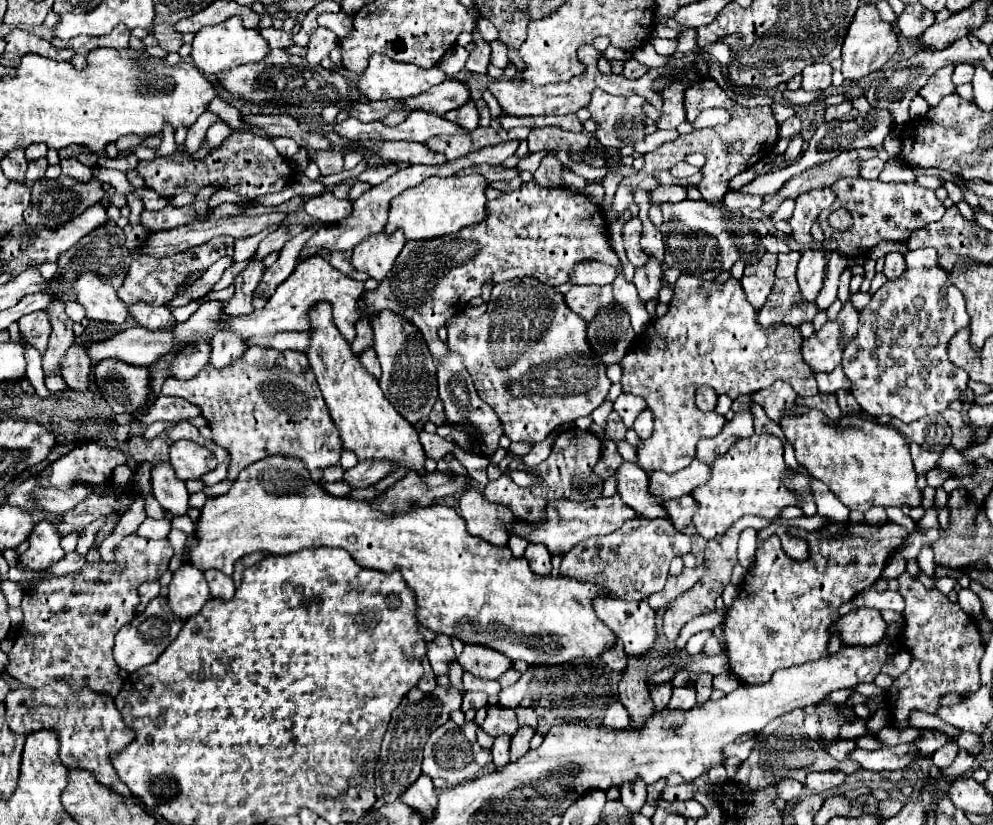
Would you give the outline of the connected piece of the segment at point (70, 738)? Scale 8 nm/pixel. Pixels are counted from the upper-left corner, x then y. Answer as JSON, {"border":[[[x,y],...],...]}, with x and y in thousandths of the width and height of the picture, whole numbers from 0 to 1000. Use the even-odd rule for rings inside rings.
{"border":[[[55,825],[43,835],[15,835],[5,847],[7,879],[13,888],[29,891],[33,886],[55,886],[61,898],[61,922],[67,932],[90,935],[102,952],[112,959],[132,966],[132,959],[122,949],[118,935],[112,930],[112,913],[126,908],[134,896],[134,886],[126,879],[118,862],[114,845],[92,838],[90,833],[78,835],[65,825]]]}

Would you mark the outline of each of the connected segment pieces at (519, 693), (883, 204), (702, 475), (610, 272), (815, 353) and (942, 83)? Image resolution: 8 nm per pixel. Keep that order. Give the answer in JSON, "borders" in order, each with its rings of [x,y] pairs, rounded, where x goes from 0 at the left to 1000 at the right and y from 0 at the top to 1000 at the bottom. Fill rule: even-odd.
{"borders":[[[[533,811],[531,816],[525,818],[525,823],[523,823],[519,830],[507,835],[507,838],[503,840],[503,855],[511,857],[511,859],[519,859],[519,857],[525,852],[525,847],[529,845],[529,838],[531,838],[531,830],[533,830],[533,825],[535,825],[535,818],[537,818],[537,813]]],[[[849,215],[849,217],[845,217],[843,222],[837,224],[837,232],[841,234],[841,246],[825,261],[825,273],[827,273],[831,287],[839,288],[843,292],[843,304],[849,307],[851,312],[873,312],[875,302],[881,299],[881,297],[887,295],[887,292],[913,292],[915,285],[917,285],[921,278],[925,278],[925,275],[930,275],[930,273],[934,273],[934,270],[940,270],[940,268],[948,265],[950,258],[952,258],[952,251],[950,251],[950,246],[942,239],[942,234],[940,234],[938,229],[932,229],[932,227],[923,224],[923,222],[889,222],[889,219],[885,219],[885,217],[873,219],[873,217],[869,217],[869,215]],[[845,251],[855,253],[857,261],[859,261],[859,275],[857,275],[855,280],[851,280],[851,282],[843,282],[843,280],[840,280],[833,273],[835,256],[841,256],[841,253],[845,253]]],[[[698,556],[694,566],[682,573],[670,573],[670,571],[656,571],[656,588],[654,593],[658,600],[666,607],[682,605],[686,600],[694,600],[698,593],[702,593],[706,585],[714,583],[714,564]]],[[[581,319],[573,343],[577,345],[613,345],[621,336],[621,328],[609,319]]],[[[853,365],[841,389],[833,389],[821,406],[807,418],[807,430],[821,452],[839,450],[849,433],[851,418],[861,408],[865,394],[865,377]]],[[[948,81],[940,93],[936,93],[934,103],[925,108],[925,115],[936,125],[936,127],[944,127],[952,115],[958,115],[962,110],[962,103],[958,98],[958,88],[960,81]]]]}

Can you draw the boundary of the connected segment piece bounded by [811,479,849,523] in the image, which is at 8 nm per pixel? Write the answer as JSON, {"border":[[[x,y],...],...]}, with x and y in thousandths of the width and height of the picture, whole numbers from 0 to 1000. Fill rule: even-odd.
{"border":[[[819,581],[817,583],[817,600],[823,610],[825,624],[831,624],[843,634],[849,634],[855,629],[855,617],[835,595],[835,590],[831,590],[831,585],[825,585]]]}

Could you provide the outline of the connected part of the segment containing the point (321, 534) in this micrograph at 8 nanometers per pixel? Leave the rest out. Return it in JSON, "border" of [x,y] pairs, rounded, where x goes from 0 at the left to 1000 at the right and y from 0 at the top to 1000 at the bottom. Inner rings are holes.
{"border":[[[267,554],[259,561],[255,561],[253,566],[245,568],[239,578],[239,583],[235,585],[235,590],[227,598],[227,600],[221,600],[219,605],[210,605],[204,617],[202,617],[202,624],[196,634],[196,646],[198,651],[198,661],[192,663],[188,668],[188,675],[186,675],[186,682],[192,682],[196,685],[198,690],[202,692],[208,692],[208,690],[219,690],[227,697],[233,697],[235,695],[235,682],[257,670],[257,668],[267,668],[267,670],[275,670],[275,673],[289,673],[289,670],[297,670],[297,668],[303,668],[303,665],[309,665],[309,663],[345,663],[347,668],[353,670],[353,675],[360,680],[360,685],[364,687],[370,687],[370,690],[380,690],[380,692],[388,692],[388,695],[394,695],[394,692],[402,692],[410,709],[416,712],[418,721],[420,721],[420,750],[426,760],[438,765],[438,767],[446,767],[446,770],[452,770],[452,772],[460,772],[462,777],[466,779],[480,779],[480,782],[488,782],[488,784],[494,784],[498,789],[505,789],[509,796],[513,796],[515,801],[519,799],[527,799],[529,804],[533,804],[535,808],[545,808],[545,806],[565,806],[565,804],[573,804],[573,801],[579,801],[579,799],[593,799],[593,801],[599,801],[605,796],[607,789],[611,789],[613,784],[621,782],[621,772],[617,770],[617,765],[599,745],[597,741],[597,726],[601,724],[611,724],[613,716],[609,716],[607,712],[597,712],[595,707],[583,707],[581,702],[573,702],[573,699],[547,699],[547,697],[539,697],[533,685],[531,685],[531,678],[529,675],[517,675],[515,665],[513,663],[501,663],[501,661],[494,661],[492,656],[488,653],[480,653],[476,648],[472,648],[470,639],[468,639],[468,629],[464,629],[462,622],[458,622],[458,617],[454,615],[448,615],[448,612],[432,612],[432,615],[418,615],[416,619],[412,622],[406,622],[406,624],[386,624],[384,619],[378,619],[374,615],[374,607],[353,607],[353,605],[347,605],[347,602],[333,602],[325,595],[325,590],[321,585],[317,585],[311,576],[311,571],[307,568],[307,564],[301,559],[301,556],[289,556],[289,554]],[[537,772],[557,772],[557,789],[551,792],[547,787],[541,787],[539,782],[533,782]]]}

